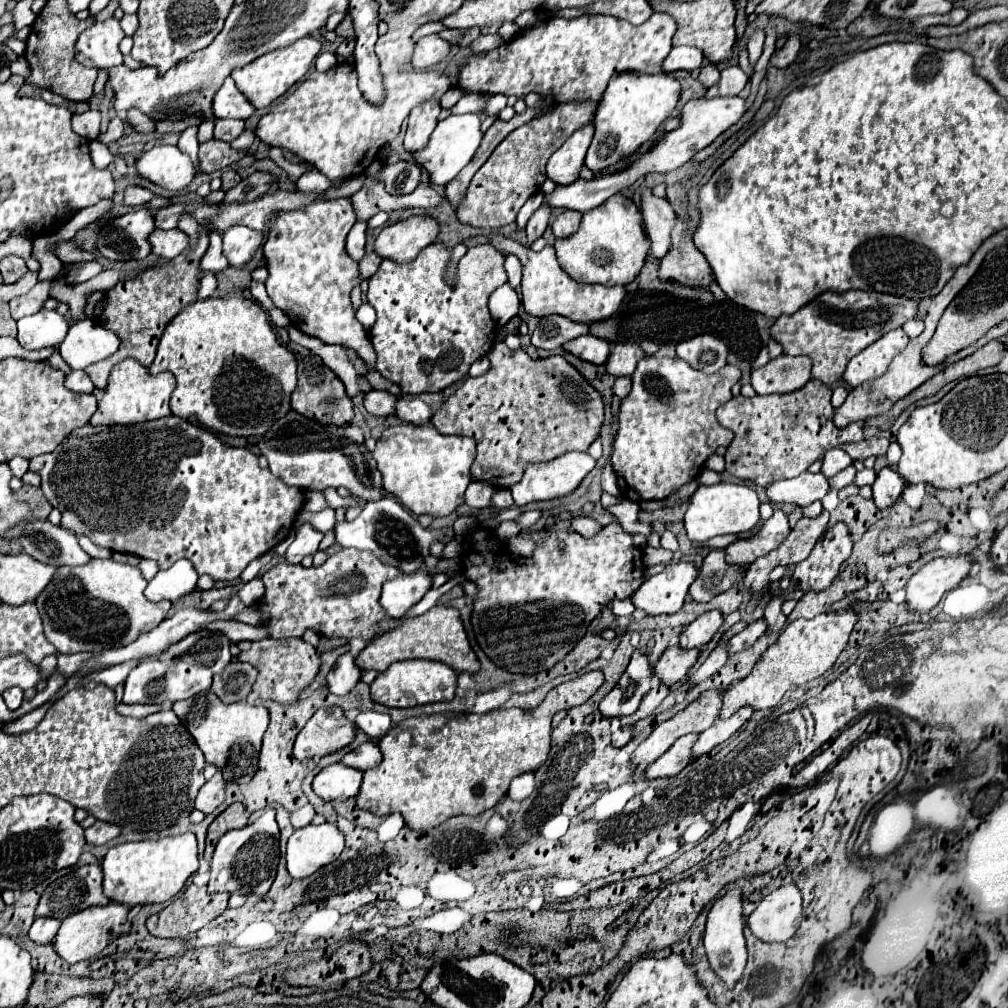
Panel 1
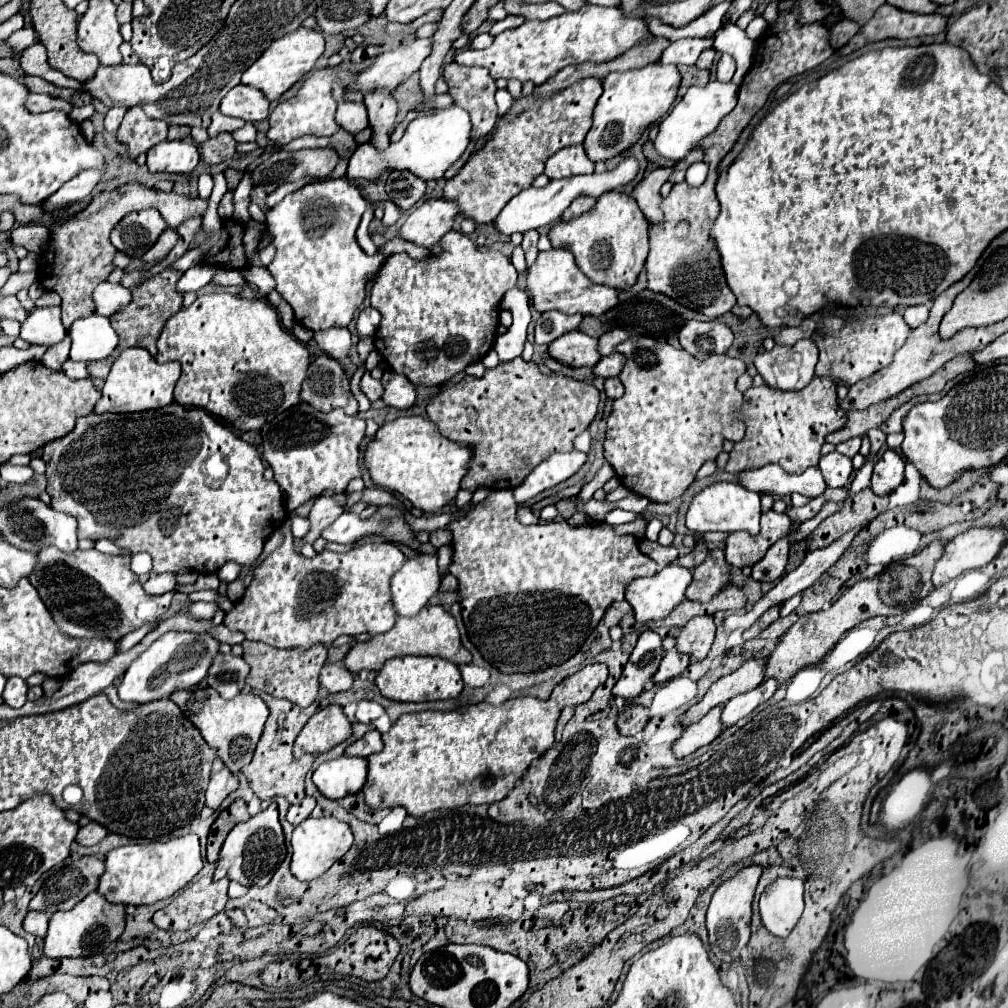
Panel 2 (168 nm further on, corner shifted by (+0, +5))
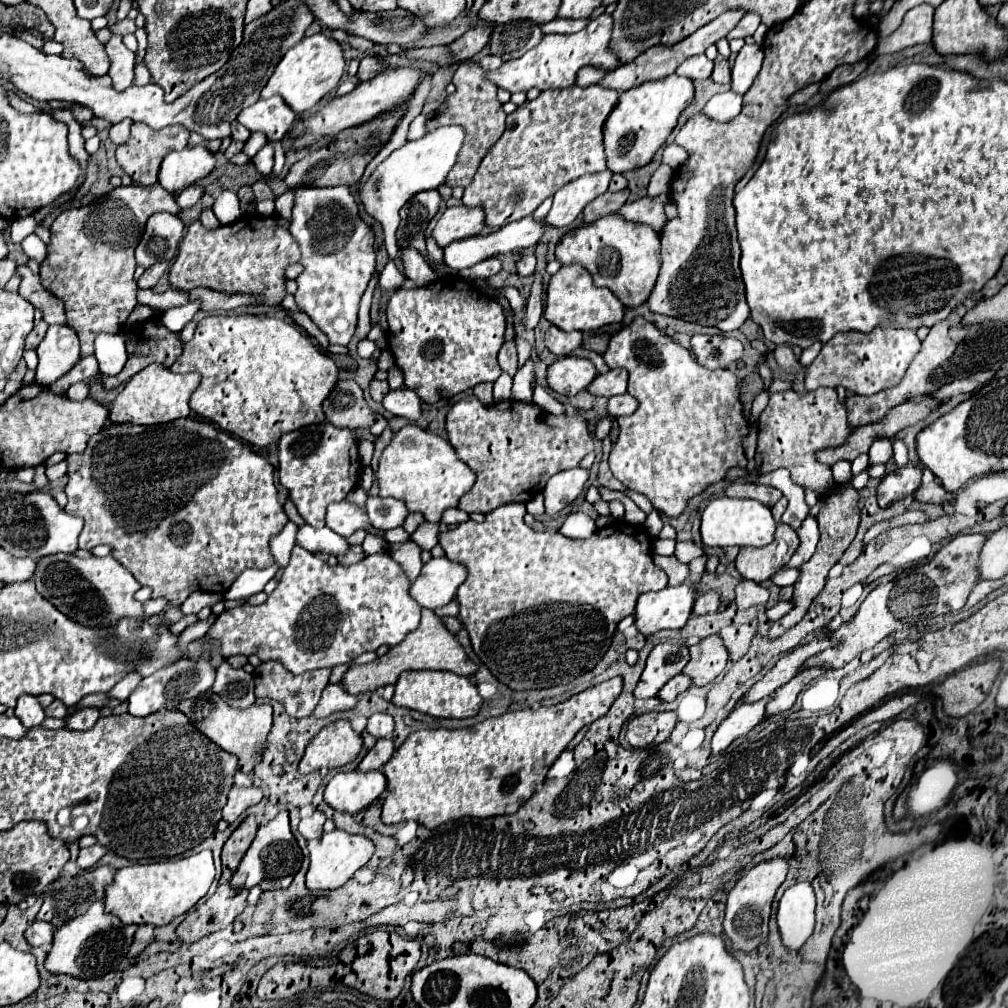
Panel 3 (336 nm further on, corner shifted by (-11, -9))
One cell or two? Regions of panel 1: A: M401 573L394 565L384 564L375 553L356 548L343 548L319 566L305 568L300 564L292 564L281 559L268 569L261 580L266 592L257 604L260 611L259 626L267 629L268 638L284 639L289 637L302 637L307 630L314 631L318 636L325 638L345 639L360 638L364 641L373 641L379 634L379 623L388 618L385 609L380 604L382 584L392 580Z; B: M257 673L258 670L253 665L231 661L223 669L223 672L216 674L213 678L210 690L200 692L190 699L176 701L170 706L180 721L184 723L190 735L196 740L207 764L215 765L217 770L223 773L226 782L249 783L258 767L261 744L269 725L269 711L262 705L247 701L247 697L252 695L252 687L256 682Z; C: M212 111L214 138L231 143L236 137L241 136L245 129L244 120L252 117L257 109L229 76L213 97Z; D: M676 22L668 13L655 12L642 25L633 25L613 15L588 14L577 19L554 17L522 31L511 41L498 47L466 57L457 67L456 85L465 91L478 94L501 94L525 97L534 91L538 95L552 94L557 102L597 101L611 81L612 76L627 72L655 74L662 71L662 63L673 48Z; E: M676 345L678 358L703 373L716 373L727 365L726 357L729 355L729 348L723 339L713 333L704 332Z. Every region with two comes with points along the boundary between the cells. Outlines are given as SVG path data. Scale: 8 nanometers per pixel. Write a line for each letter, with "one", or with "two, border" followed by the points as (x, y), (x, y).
A: one
B: two, border (210, 690), (226, 703), (242, 699), (246, 700)
C: two, border (213, 118), (241, 118), (243, 120)
D: one
E: one

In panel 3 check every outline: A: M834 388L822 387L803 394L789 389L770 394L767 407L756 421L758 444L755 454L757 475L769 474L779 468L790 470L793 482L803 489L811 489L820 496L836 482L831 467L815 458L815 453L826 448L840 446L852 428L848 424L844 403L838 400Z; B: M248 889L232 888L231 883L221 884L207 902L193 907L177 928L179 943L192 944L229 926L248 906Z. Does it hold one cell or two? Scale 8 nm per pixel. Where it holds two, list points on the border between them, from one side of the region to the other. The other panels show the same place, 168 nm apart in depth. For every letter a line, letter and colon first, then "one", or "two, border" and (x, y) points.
A: one
B: one

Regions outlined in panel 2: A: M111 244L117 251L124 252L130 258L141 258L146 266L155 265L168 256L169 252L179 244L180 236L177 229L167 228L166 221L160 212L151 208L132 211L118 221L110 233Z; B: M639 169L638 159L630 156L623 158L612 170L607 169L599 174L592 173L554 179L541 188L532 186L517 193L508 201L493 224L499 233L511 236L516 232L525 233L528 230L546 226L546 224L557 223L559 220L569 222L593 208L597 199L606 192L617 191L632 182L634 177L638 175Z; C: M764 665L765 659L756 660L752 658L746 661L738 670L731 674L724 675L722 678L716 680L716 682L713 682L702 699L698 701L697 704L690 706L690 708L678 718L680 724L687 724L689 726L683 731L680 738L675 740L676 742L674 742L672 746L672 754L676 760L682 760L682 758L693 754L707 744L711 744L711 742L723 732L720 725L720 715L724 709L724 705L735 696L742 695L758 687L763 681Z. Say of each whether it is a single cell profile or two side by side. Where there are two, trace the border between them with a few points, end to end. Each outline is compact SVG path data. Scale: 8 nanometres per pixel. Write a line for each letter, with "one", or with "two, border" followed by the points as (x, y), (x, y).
A: two, border (166, 226), (154, 242), (141, 258)
B: two, border (596, 199), (588, 196), (579, 196), (562, 212), (560, 219)
C: two, border (723, 705), (713, 707), (689, 725)

